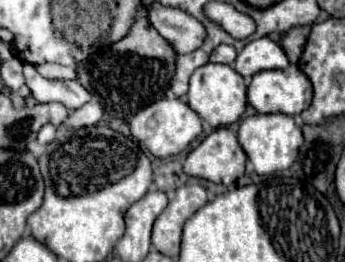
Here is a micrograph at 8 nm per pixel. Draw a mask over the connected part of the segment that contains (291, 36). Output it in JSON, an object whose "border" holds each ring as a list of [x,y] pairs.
{"border":[[[294,26],[294,28],[290,28],[290,30],[282,36],[280,46],[284,48],[284,52],[286,52],[286,56],[288,56],[288,60],[290,60],[292,64],[296,64],[296,62],[300,60],[308,34],[310,34],[310,26]]]}

